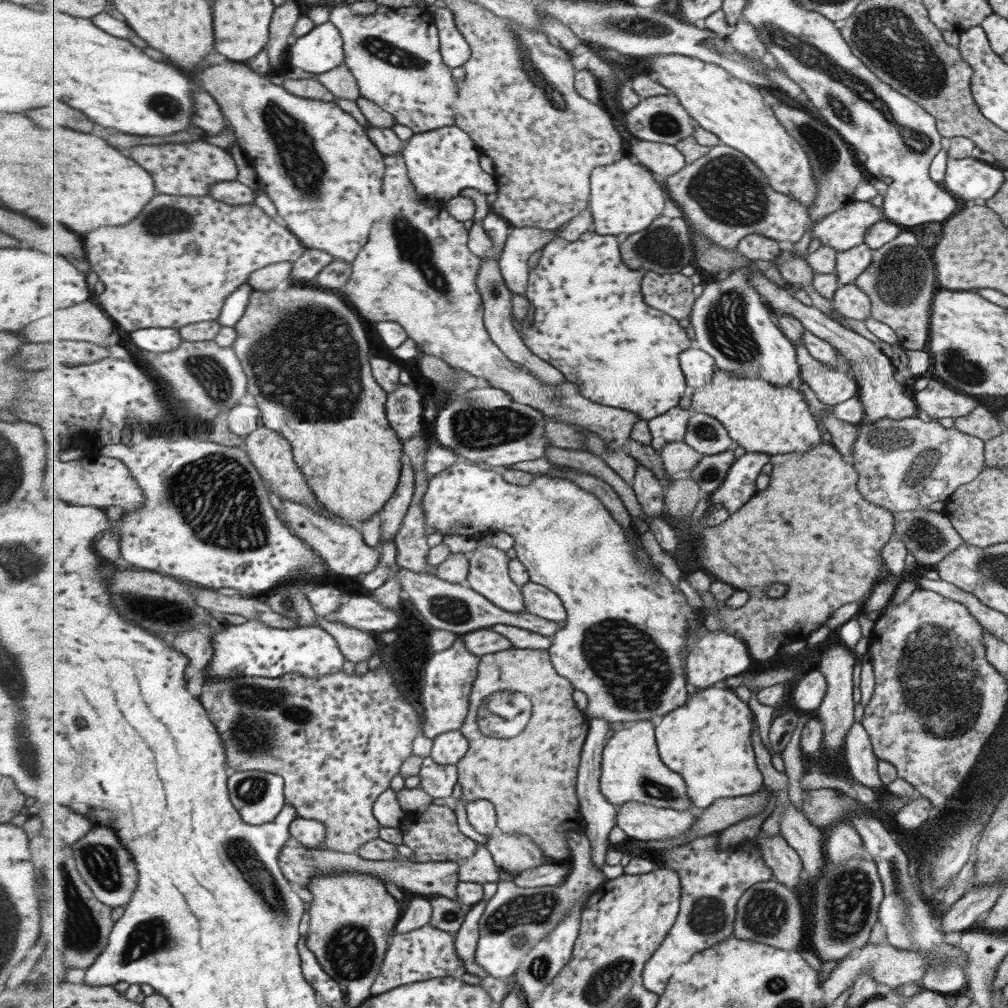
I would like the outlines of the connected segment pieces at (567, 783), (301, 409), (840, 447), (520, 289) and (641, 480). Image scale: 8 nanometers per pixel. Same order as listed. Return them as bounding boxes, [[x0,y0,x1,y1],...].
[[457,648,589,860],[232,284,405,527],[820,408,857,465],[500,227,557,296],[632,463,666,520]]

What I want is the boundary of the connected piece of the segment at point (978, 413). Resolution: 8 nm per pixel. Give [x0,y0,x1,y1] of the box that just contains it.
[953,405,1001,441]

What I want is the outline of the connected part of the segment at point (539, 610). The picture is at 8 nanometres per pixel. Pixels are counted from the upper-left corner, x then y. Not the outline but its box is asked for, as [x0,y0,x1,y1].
[521,581,567,623]

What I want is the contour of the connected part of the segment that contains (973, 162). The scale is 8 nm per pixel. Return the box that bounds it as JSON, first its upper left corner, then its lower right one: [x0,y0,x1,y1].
[942,158,1004,201]

